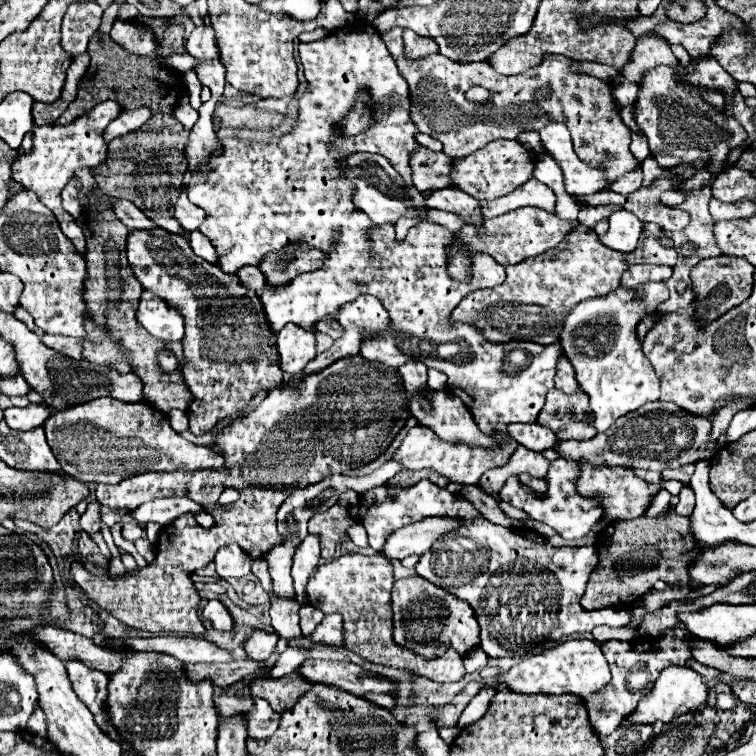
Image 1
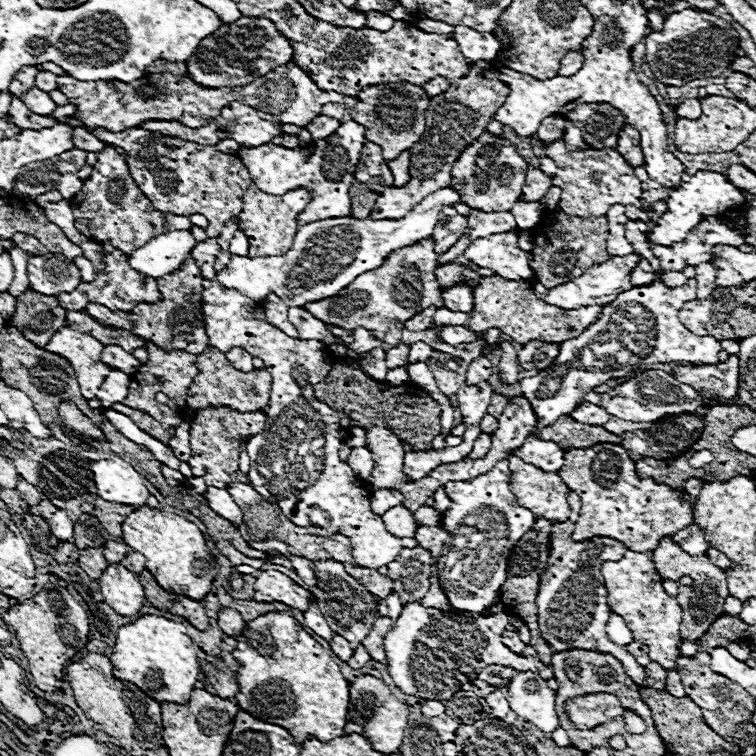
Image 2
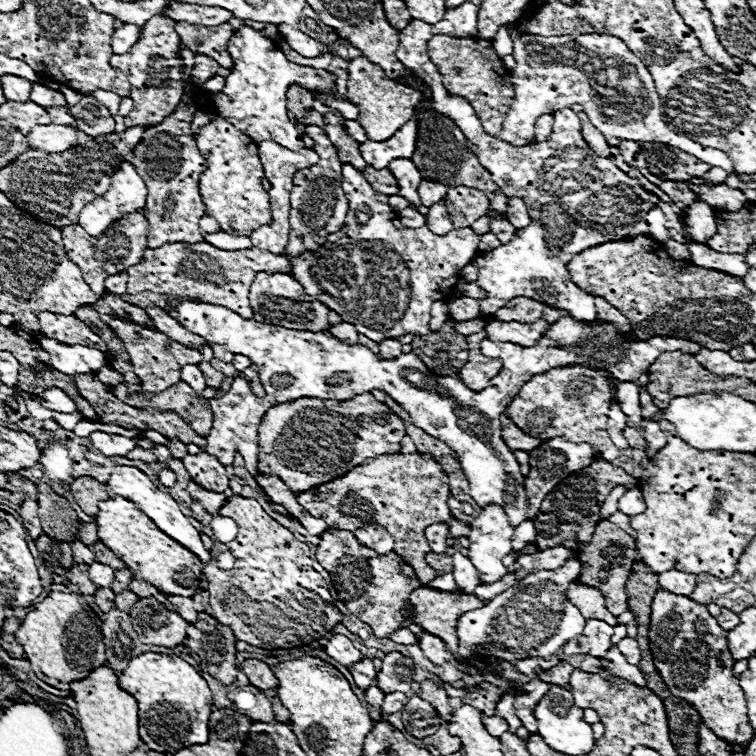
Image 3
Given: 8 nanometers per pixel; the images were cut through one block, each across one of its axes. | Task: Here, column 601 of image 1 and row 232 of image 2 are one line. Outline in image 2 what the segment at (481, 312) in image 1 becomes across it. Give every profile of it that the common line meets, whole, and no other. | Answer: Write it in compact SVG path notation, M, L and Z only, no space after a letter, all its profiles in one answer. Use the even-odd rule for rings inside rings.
M250 186L248 192L244 194L244 206L242 212L236 216L238 222L238 230L246 234L248 244L250 244L250 258L256 256L280 256L286 254L292 246L294 234L298 230L298 214L304 210L304 206L312 200L312 192L304 190L304 188L294 188L282 196L274 196L274 194L266 194L262 190L258 190L256 186Z

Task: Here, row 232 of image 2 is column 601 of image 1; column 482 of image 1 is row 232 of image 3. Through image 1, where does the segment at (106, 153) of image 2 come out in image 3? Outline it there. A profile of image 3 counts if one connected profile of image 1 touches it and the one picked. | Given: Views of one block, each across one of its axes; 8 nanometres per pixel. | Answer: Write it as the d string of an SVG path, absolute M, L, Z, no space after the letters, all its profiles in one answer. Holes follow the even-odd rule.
M134 212L134 214L126 214L124 218L112 222L112 226L108 226L108 230L98 238L90 236L80 224L66 226L62 230L62 242L64 242L64 250L68 254L68 260L78 264L82 278L84 278L84 282L88 282L90 290L96 294L102 294L104 280L110 274L118 274L122 270L126 270L128 266L142 262L144 250L148 248L146 234L148 234L148 220L144 218L144 214Z

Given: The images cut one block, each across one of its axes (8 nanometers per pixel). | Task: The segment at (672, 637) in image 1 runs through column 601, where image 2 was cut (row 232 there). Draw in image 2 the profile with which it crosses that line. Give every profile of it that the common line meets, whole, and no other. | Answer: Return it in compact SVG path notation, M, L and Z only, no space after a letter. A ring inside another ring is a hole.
M702 220L694 230L690 230L684 242L678 242L672 248L649 242L654 254L660 258L662 268L666 270L682 270L686 264L698 266L702 262L710 262L712 248L718 244L738 246L738 248L746 246L744 238L720 220Z

